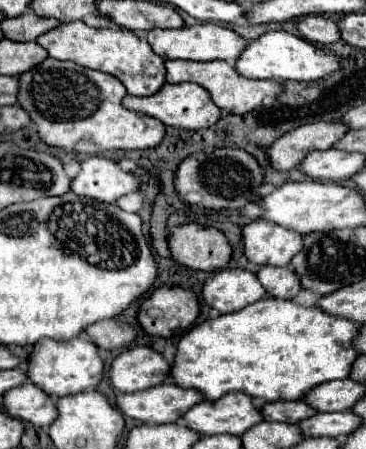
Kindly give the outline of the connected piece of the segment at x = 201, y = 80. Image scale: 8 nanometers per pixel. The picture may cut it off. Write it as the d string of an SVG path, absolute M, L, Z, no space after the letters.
M166 60L166 82L180 84L180 82L194 82L206 88L214 100L214 104L220 110L228 110L232 114L244 114L252 108L258 108L266 96L276 96L280 90L280 84L274 80L244 80L242 76L236 76L232 72L232 66L228 62L194 62L194 60Z

